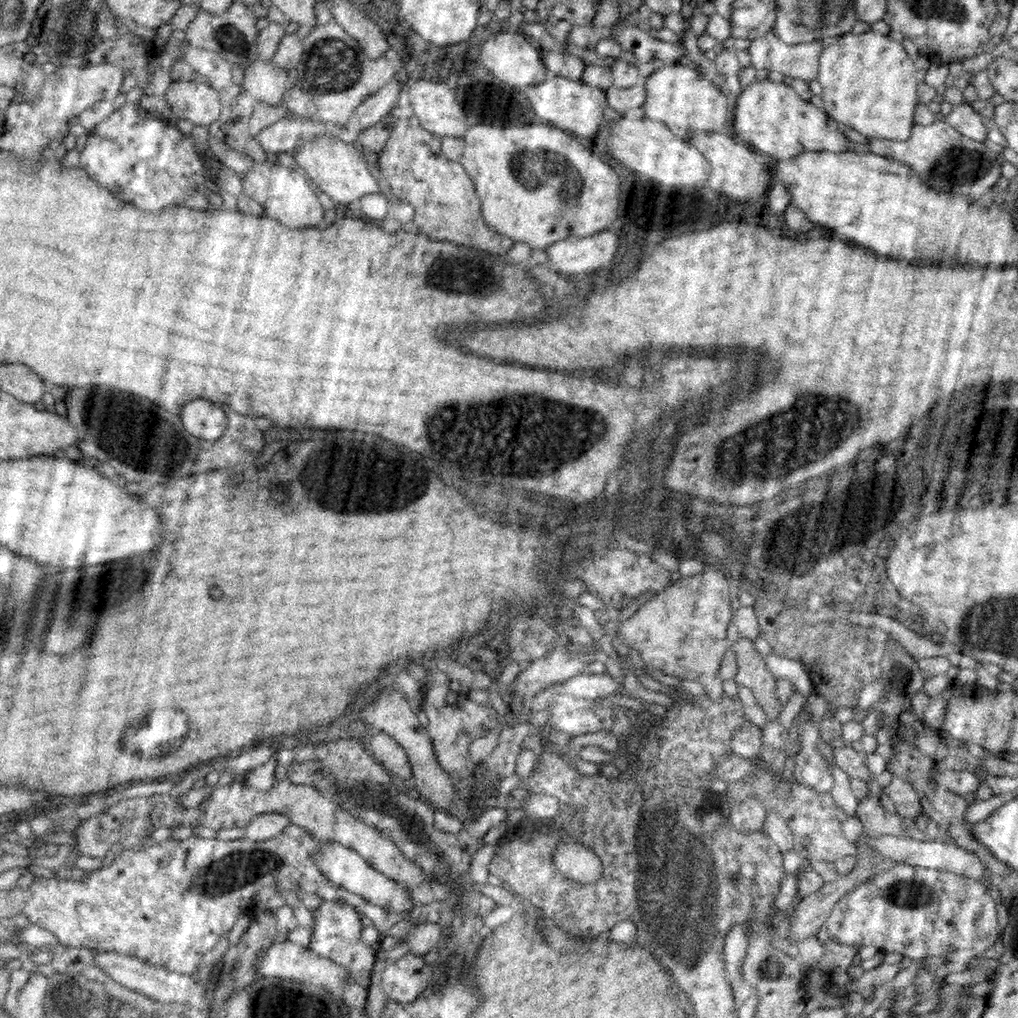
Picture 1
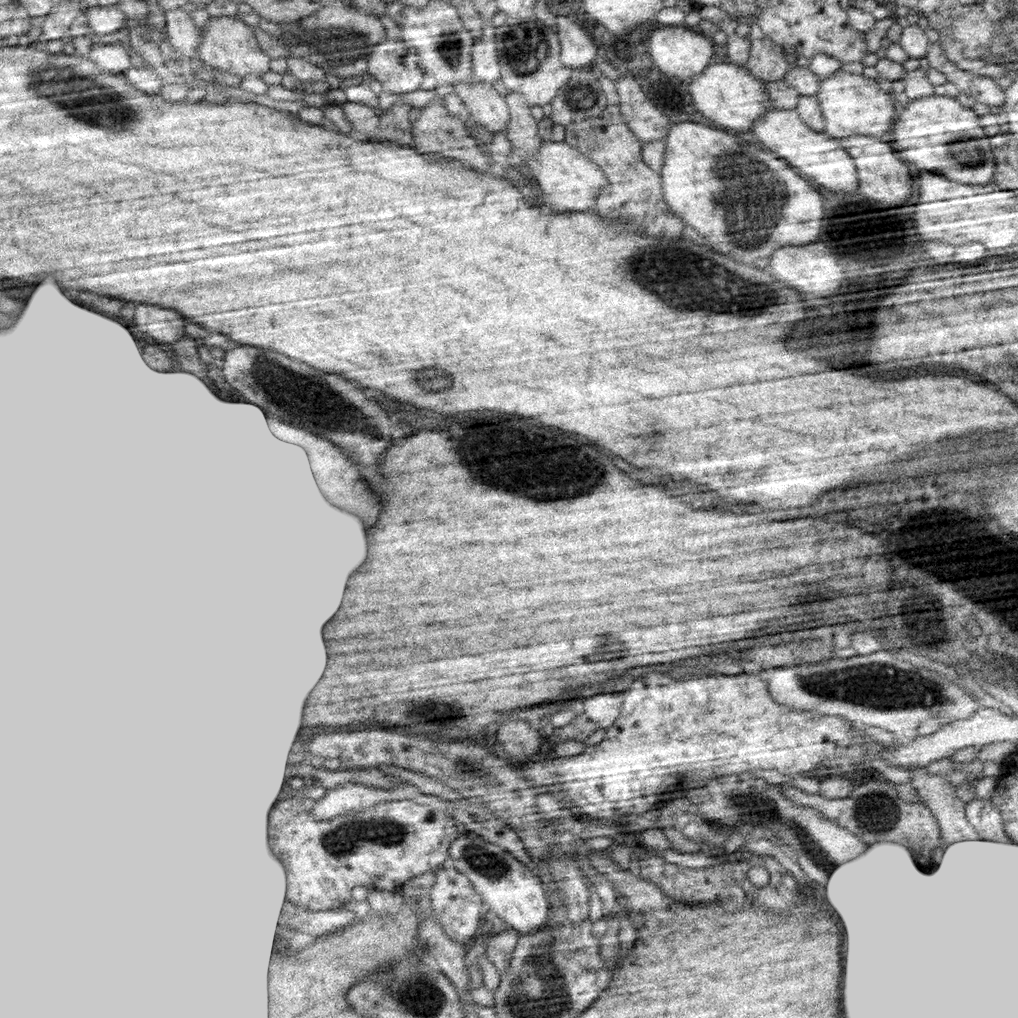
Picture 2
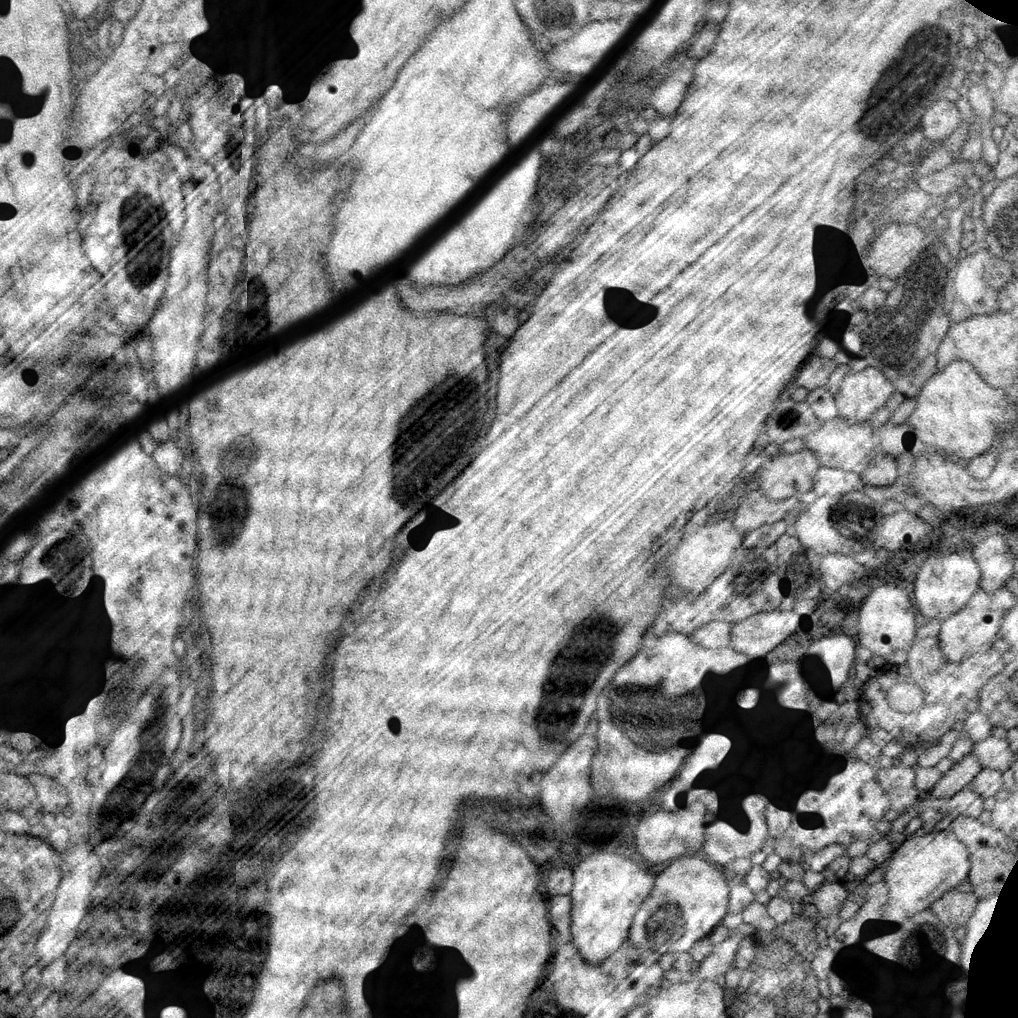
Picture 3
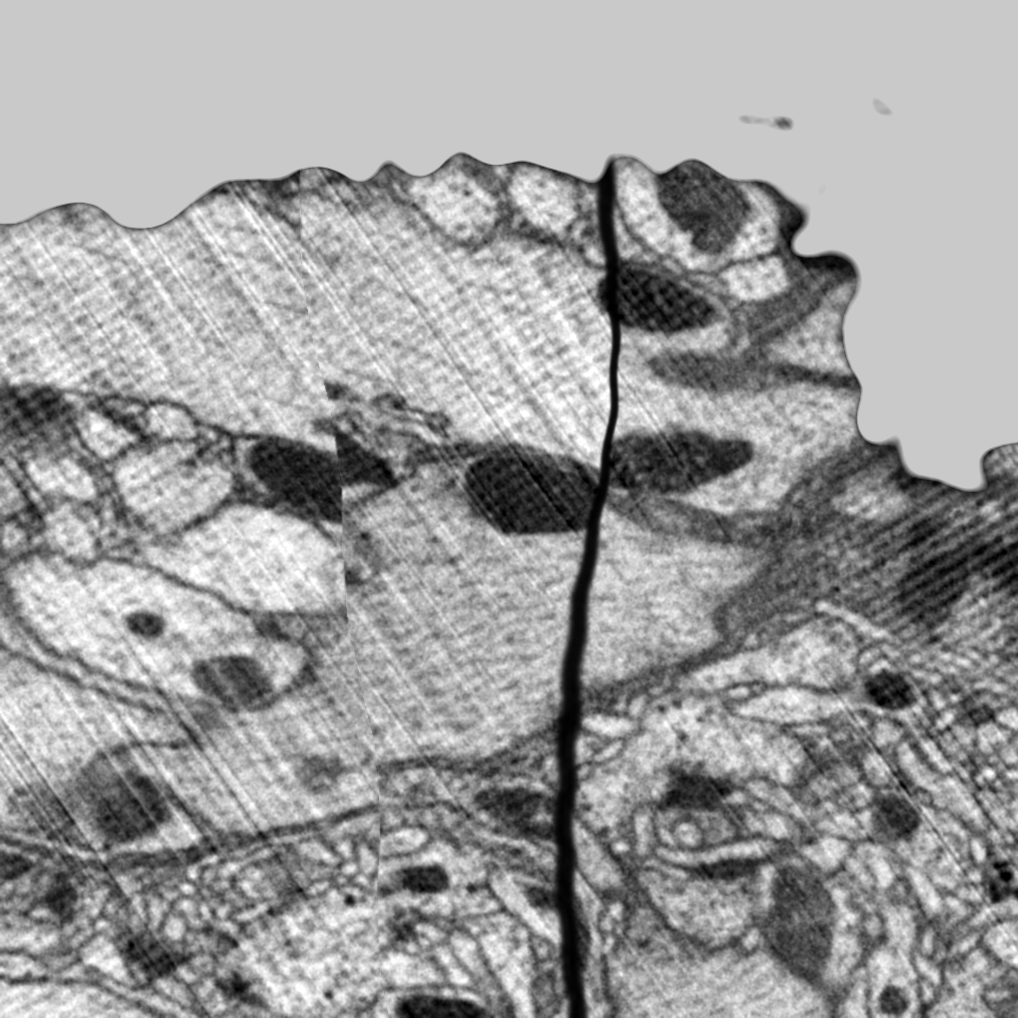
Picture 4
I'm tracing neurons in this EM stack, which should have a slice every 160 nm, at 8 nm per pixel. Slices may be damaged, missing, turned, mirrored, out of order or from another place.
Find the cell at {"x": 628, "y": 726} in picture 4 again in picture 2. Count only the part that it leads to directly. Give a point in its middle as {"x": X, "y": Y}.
{"x": 604, "y": 709}

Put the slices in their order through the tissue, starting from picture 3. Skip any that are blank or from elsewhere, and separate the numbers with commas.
3, 2, 4, 1

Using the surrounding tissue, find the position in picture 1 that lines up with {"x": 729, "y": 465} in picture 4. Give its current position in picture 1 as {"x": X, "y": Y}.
{"x": 589, "y": 440}

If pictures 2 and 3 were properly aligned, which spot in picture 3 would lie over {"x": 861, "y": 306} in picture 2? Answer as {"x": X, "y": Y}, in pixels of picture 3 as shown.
{"x": 528, "y": 795}

